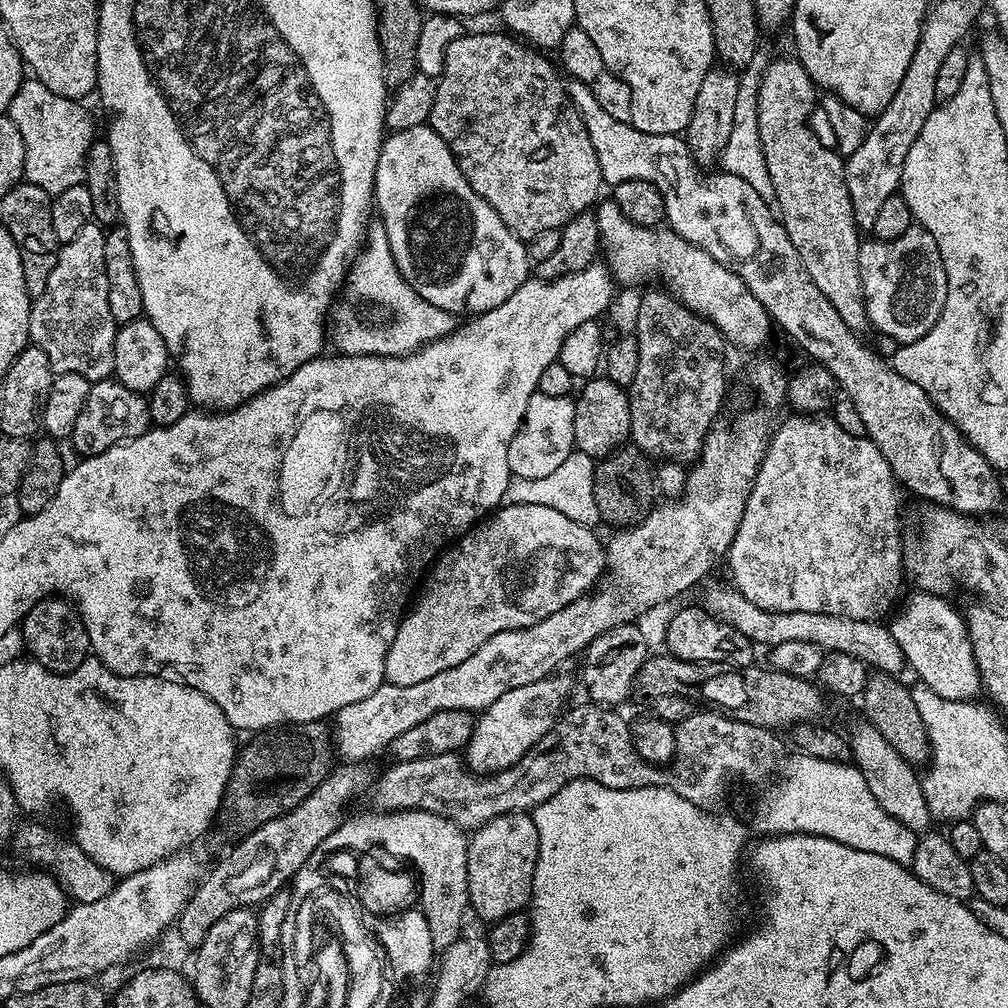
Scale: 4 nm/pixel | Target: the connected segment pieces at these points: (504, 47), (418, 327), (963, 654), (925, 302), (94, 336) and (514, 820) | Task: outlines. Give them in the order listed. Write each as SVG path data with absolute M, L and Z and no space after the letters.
M503 31L500 32L476 32L473 36L465 34L454 38L454 42L450 42L450 46L446 46L446 62L442 74L436 80L436 98L432 107L430 126L446 142L446 146L454 154L466 182L470 182L472 189L496 211L498 218L502 218L502 222L506 222L506 226L515 236L530 238L534 234L542 234L542 230L563 228L572 217L580 212L589 211L597 203L596 195L599 194L600 188L602 189L600 167L598 166L598 154L594 154L594 146L590 142L590 134L586 134L586 126L582 122L580 113L568 98L568 89L565 81L563 79L560 81L561 73L558 71L557 65L553 61L552 65L544 57L547 55L543 51L537 50Z
M369 223L364 243L356 259L352 261L352 267L348 269L338 299L330 309L330 340L338 340L342 349L374 350L374 356L409 356L425 344L449 336L457 327L458 320L453 313L438 310L438 306L430 306L430 302L426 302L426 298L422 298L422 294L418 294L418 290L414 290L414 286L406 282L406 278L402 278L394 262L383 223Z
M916 590L908 605L891 617L892 637L902 650L907 667L916 671L919 683L942 698L971 700L982 692L980 671L974 662L965 617L961 613L959 616L955 606L944 598L935 592Z
M913 226L893 240L865 239L860 245L860 277L871 327L882 335L909 344L938 322L946 302L948 279L938 242L925 228Z
M93 222L82 226L70 242L60 244L56 254L56 265L50 270L50 278L46 282L46 290L32 301L29 341L42 349L46 358L50 358L53 373L73 372L82 374L90 382L106 380L113 375L114 338L118 327L116 319L110 314L108 301L108 279L106 278L106 242L105 229Z
M528 812L502 814L471 833L468 841L468 902L471 911L487 922L495 922L515 912L524 912L532 898L534 870L538 862L538 830Z

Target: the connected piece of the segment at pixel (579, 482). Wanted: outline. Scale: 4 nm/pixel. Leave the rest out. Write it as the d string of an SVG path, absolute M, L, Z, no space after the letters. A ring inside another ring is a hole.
M573 450L551 474L546 478L518 478L513 476L506 486L504 504L529 504L530 506L550 506L550 510L558 510L558 514L566 514L566 518L574 518L574 522L585 524L595 529L601 523L598 502L594 502L594 470L597 461L585 452Z

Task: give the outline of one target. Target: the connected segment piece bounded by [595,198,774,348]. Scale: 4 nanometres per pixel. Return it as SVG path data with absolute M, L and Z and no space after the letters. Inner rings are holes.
M605 199L604 205L601 203L595 209L598 230L600 231L600 243L602 245L603 255L608 255L606 267L612 273L613 281L624 284L640 284L643 280L648 280L651 276L660 275L664 279L663 287L671 292L677 300L681 300L691 312L704 316L709 322L714 324L719 332L724 335L725 341L729 345L737 344L740 348L760 348L768 340L768 335L774 332L774 325L768 311L750 294L746 282L738 278L736 272L732 272L726 266L722 266L706 250L694 246L691 240L683 240L677 232L671 230L657 230L656 228L643 228L634 222L630 222L618 210L616 201Z

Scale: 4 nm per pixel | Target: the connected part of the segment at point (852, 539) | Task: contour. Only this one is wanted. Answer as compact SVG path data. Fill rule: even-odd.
M790 414L780 424L780 429L771 433L767 442L767 448L764 451L764 457L768 459L766 466L760 466L762 476L756 476L752 480L752 488L748 492L748 497L744 503L742 510L742 518L736 523L736 533L732 539L732 545L728 548L726 563L732 571L730 577L731 583L739 590L746 599L754 602L754 606L758 606L767 612L778 613L814 613L814 614L838 614L839 616L860 616L860 600L880 600L880 608L884 612L891 613L893 611L892 603L900 596L900 572L904 568L904 554L906 544L900 541L900 500L896 497L896 488L898 489L898 481L893 476L890 466L886 462L886 458L882 458L882 450L878 450L878 446L874 441L868 439L867 435L855 436L854 434L846 434L846 430L842 430L842 426L838 426L838 422L833 420L828 414ZM778 458L794 458L798 460L798 474L816 474L816 498L812 496L810 504L790 504L790 506L776 506L776 482L780 480L780 468L782 464L776 464Z

